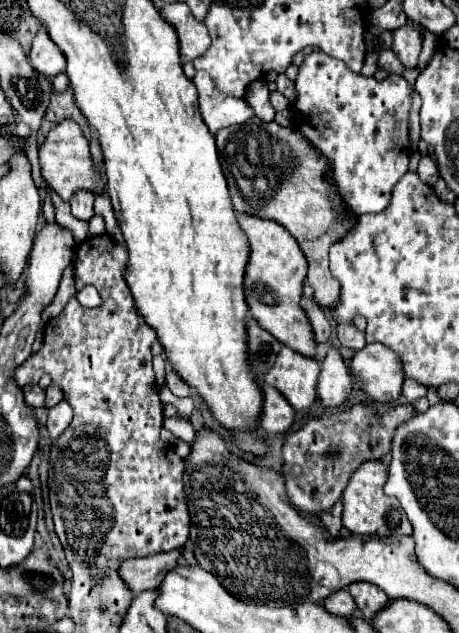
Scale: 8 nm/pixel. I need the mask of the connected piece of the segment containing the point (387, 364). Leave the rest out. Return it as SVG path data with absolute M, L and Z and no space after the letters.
M367 343L355 351L349 369L359 381L359 387L373 401L387 403L401 395L403 369L393 351L381 343Z

